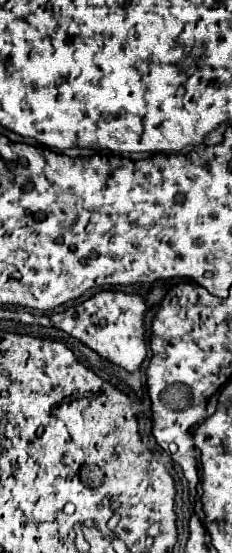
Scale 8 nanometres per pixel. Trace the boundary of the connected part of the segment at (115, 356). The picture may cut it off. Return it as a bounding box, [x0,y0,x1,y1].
[26,291,146,371]

